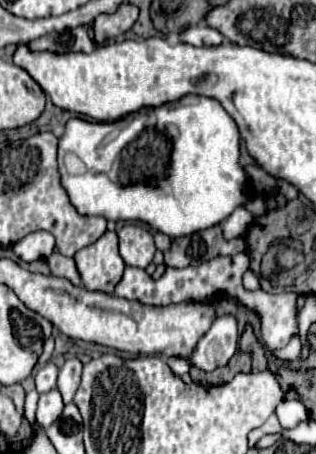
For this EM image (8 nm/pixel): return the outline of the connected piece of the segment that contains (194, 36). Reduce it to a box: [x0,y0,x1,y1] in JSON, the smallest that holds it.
[180,25,224,45]

